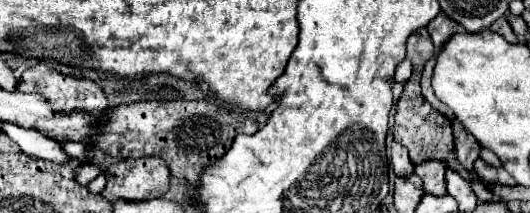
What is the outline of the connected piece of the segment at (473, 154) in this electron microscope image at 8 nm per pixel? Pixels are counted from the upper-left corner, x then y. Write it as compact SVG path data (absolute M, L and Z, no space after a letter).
M455 138L455 158L457 158L457 162L459 162L463 168L471 170L473 162L477 160L477 148L479 148L477 140Z

